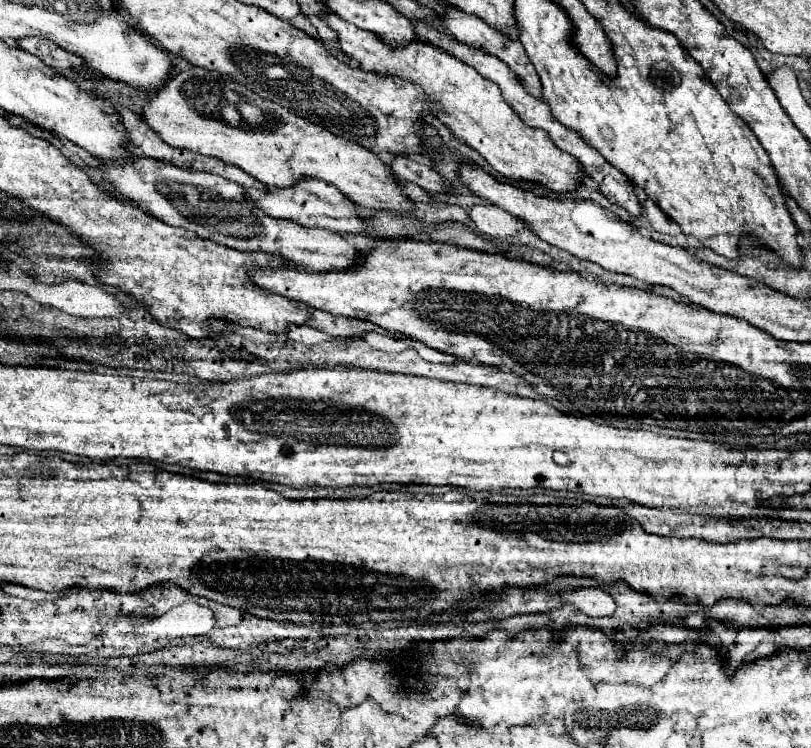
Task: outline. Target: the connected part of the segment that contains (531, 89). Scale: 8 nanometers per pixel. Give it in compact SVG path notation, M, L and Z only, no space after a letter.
M449 11L449 15L443 15L443 19L445 19L445 27L449 27L449 35L453 35L461 43L467 43L473 49L481 49L483 53L499 57L513 71L513 75L523 83L523 87L527 89L529 95L533 95L535 99L543 97L539 75L537 75L535 67L531 65L521 41L513 41L513 39L501 35L499 31L493 31L493 27L489 27L483 19L477 19L477 15L465 15L463 11Z

